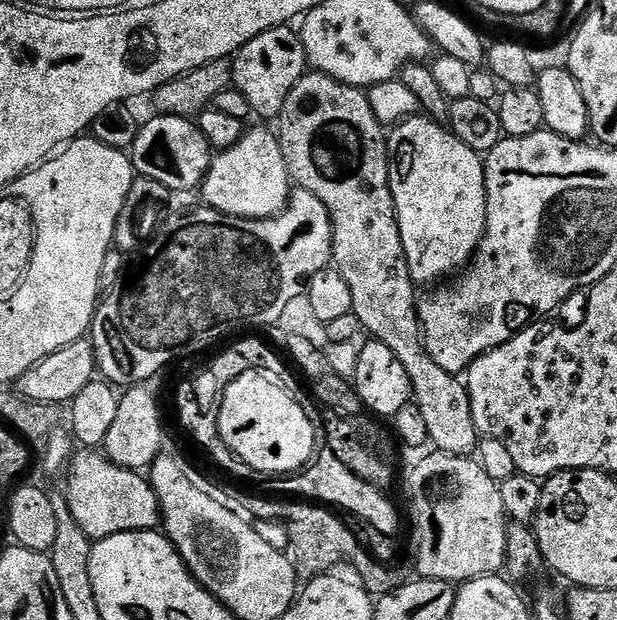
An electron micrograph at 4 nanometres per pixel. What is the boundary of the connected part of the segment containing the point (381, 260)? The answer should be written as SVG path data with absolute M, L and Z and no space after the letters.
M314 70L308 71L297 82L297 86L293 86L293 90L289 90L289 98L285 98L285 106L279 111L277 117L277 135L279 137L279 145L283 151L285 158L285 166L287 173L291 176L292 181L298 187L309 190L309 194L313 194L321 200L325 206L325 210L329 210L329 218L333 226L333 247L331 254L333 257L334 267L341 274L341 278L345 278L346 284L349 286L349 294L353 298L351 303L351 311L354 319L359 319L359 324L368 333L368 337L385 342L385 346L389 346L389 350L393 350L393 354L397 354L397 359L401 362L401 366L405 366L405 371L409 373L409 382L411 383L411 395L413 397L414 407L421 410L421 418L425 418L425 430L430 443L434 445L438 451L447 452L451 456L470 457L476 451L481 437L475 423L473 422L473 406L469 402L469 394L467 393L466 383L456 373L441 370L441 366L437 366L433 362L430 354L427 352L427 345L423 342L421 329L419 327L419 316L417 313L417 285L411 279L409 274L409 266L405 258L405 250L399 244L399 227L397 226L397 218L395 217L395 203L393 202L393 194L389 186L389 162L387 161L387 137L384 125L379 123L379 119L373 114L372 107L369 106L369 98L366 91L361 88L354 88L345 82L337 82L337 78L329 78L325 74Z

